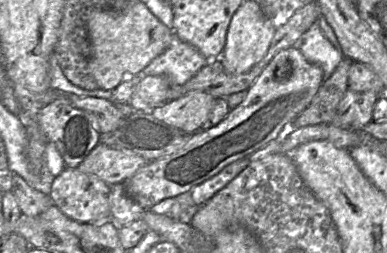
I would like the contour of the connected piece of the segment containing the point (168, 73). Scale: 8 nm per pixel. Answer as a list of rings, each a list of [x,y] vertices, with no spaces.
[[[174,35],[166,50],[141,71],[141,76],[164,75],[171,85],[181,86],[208,61],[197,49]]]

